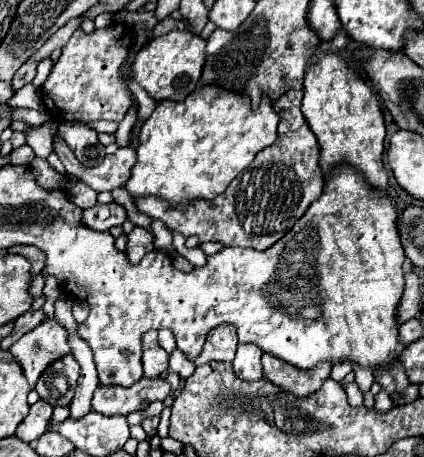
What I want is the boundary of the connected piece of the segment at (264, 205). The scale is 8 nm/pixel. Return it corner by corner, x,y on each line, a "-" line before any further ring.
287,90
275,102
275,112
281,118
277,142
259,152
255,162
229,184
225,194
213,200
193,200
193,204
169,204
159,196
139,196
135,200
137,210
161,220
185,238
197,234
199,242
223,242
225,246
249,246
255,250
271,248
295,226
323,190
323,174
319,168
321,148
301,114
301,100
301,90

